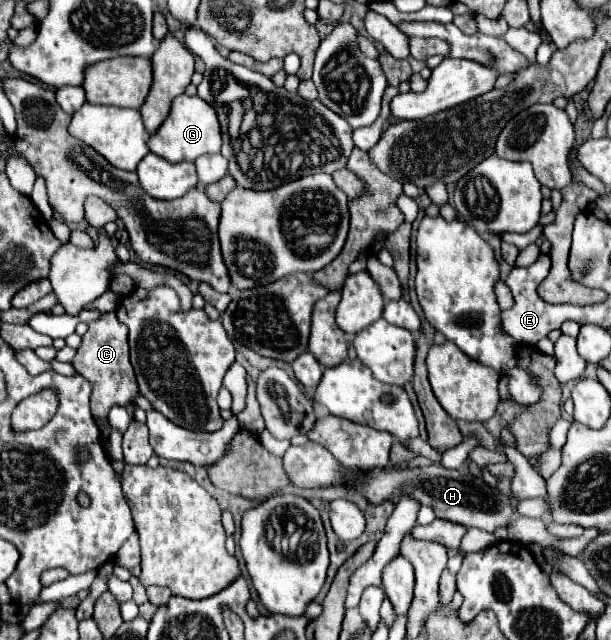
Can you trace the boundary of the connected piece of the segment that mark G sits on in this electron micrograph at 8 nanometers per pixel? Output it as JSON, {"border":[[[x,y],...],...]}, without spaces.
{"border":[[[179,95],[171,103],[171,111],[167,119],[163,121],[163,127],[155,131],[155,135],[149,137],[147,147],[167,159],[167,161],[195,161],[199,155],[205,153],[219,153],[221,149],[221,131],[219,131],[219,121],[209,103],[205,103],[199,97],[187,97]]]}

